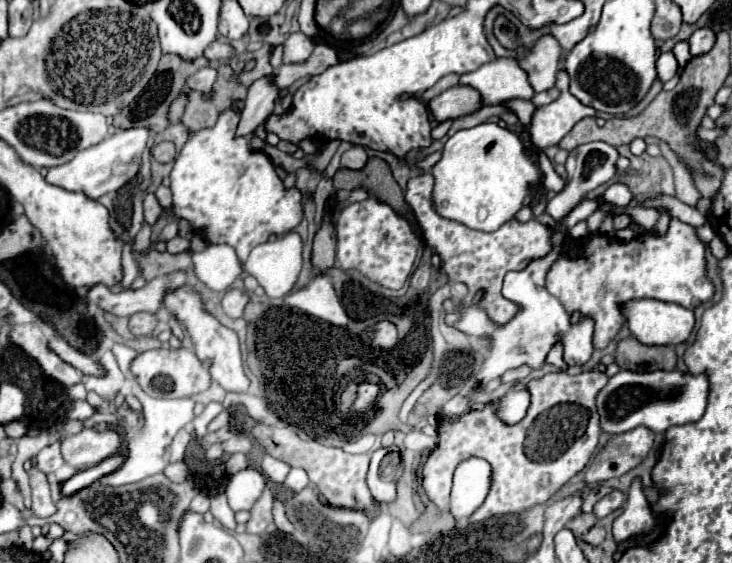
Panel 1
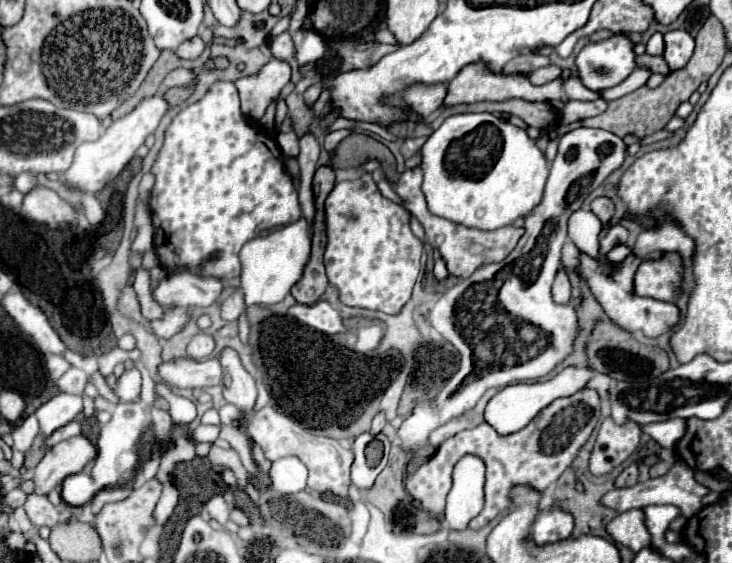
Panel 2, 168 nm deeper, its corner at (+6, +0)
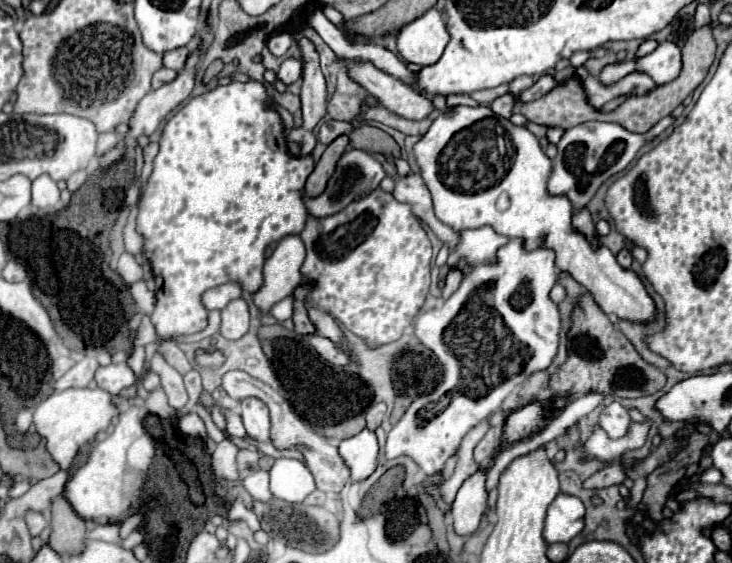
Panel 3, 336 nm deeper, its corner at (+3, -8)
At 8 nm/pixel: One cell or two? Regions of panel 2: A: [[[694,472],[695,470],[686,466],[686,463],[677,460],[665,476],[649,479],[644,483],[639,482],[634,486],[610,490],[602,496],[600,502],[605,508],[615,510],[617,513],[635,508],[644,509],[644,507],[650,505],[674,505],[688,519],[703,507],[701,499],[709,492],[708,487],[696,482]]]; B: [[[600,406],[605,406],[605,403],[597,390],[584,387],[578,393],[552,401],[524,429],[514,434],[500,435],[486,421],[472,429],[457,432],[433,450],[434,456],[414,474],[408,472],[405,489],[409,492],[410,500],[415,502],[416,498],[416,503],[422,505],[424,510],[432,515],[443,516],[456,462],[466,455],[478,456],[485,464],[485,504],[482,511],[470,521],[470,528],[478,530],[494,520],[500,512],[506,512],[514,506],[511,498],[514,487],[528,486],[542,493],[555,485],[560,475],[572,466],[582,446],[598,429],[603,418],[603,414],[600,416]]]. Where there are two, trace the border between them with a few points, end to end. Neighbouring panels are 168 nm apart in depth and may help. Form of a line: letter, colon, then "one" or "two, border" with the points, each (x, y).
A: one
B: one

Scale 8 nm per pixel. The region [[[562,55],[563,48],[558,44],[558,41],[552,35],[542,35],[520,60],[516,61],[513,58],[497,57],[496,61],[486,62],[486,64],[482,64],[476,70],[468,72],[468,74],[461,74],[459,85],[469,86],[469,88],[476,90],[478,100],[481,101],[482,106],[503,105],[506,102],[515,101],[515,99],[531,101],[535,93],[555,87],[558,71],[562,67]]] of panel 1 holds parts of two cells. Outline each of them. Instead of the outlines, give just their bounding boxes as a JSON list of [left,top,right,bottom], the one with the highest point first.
[[518,35,563,93],[459,57,535,106]]

